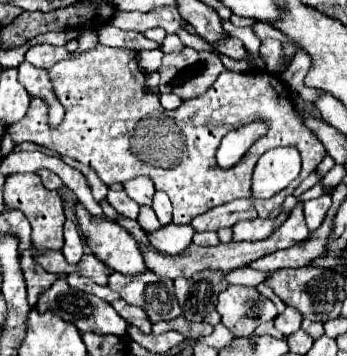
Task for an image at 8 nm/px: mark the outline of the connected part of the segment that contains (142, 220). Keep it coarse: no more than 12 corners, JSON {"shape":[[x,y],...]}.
{"shape":[[140,207],[138,223],[144,231],[156,231],[162,225],[152,207]]}

